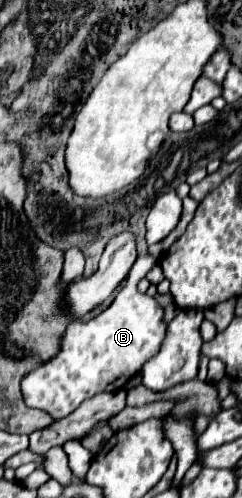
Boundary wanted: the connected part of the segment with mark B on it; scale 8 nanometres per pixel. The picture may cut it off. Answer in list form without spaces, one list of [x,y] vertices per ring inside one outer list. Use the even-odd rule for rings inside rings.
[[[151,255],[139,256],[126,286],[102,314],[90,322],[72,322],[68,326],[58,356],[44,362],[22,380],[23,399],[28,407],[47,410],[54,419],[65,417],[94,394],[122,390],[122,386],[142,370],[142,364],[158,354],[168,328],[164,308],[156,298],[140,294],[136,288],[155,262]]]

